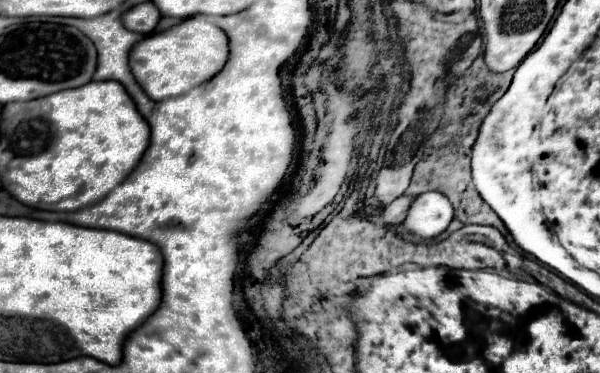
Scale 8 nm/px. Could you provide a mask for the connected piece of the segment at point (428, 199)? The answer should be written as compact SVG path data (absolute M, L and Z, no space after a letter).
M424 192L412 202L404 228L422 240L432 240L448 228L452 218L454 208L444 194Z

